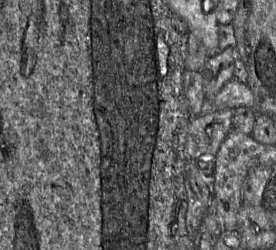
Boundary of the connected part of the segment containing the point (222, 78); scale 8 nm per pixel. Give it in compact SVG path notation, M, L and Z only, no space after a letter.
M228 47L207 58L202 69L204 95L207 102L211 102L221 88L234 78L236 59L235 47Z

